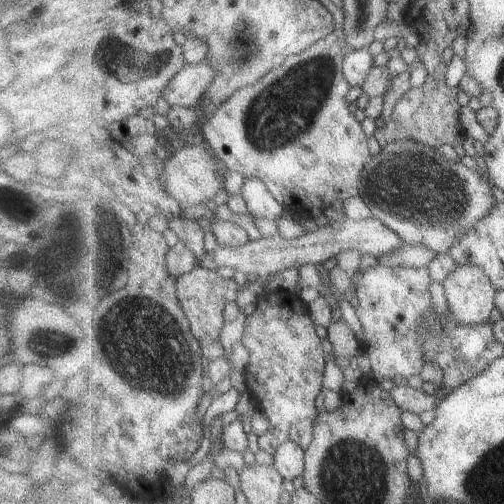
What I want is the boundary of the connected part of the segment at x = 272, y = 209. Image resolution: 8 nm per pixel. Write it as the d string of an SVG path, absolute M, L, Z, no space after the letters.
M244 178L242 194L251 217L276 222L284 214L283 204L278 202L269 188L257 178Z

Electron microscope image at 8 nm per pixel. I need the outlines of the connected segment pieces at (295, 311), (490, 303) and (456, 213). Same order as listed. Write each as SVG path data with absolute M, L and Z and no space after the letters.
M276 291L267 294L259 300L257 310L248 316L243 334L242 344L248 350L250 361L244 375L246 385L254 406L267 417L270 427L258 437L258 447L265 453L274 456L285 442L295 442L307 449L313 442L315 418L317 418L317 398L323 389L323 372L328 357L321 346L322 331L308 313L307 305L298 297L295 291Z
M458 265L443 284L449 313L458 325L489 322L498 292L479 266Z
M411 139L391 142L372 156L362 173L360 196L373 218L381 220L405 243L443 253L494 210L497 200L493 186L479 169L466 168L445 158L436 148Z

